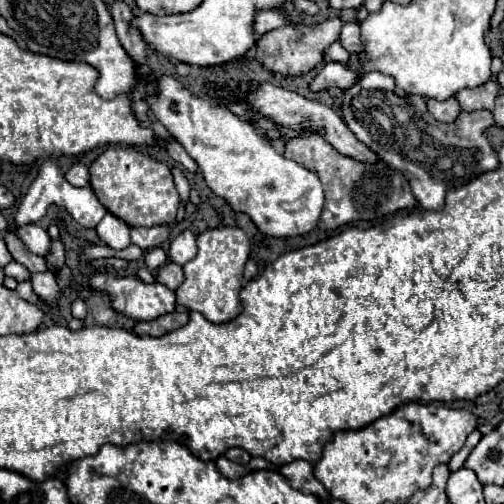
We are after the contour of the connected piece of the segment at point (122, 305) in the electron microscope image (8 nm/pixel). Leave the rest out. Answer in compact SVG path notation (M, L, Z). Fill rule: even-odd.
M97 272L83 282L107 290L111 306L135 320L155 320L163 314L175 312L175 292L159 282L145 284L139 278L115 278L105 272Z

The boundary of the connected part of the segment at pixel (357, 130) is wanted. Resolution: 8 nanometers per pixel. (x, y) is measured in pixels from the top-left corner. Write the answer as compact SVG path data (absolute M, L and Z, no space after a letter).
M369 72L369 78L363 76L359 84L345 90L343 120L359 142L407 176L415 198L427 210L439 210L437 206L445 204L447 188L465 184L479 176L479 172L487 172L499 164L495 150L483 134L485 128L493 126L491 112L461 112L455 124L443 124L429 114L427 106L423 108L421 96L405 94L393 77L381 72Z

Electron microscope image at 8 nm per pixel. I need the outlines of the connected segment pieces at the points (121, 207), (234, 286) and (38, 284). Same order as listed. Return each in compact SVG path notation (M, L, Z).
M109 146L89 166L91 188L107 212L129 226L169 224L177 216L179 194L165 162L131 146Z
M215 228L197 236L197 258L183 264L185 280L175 290L177 304L201 312L209 322L231 322L241 312L239 290L243 284L243 268L249 258L249 240L241 228Z
M43 272L43 274L31 276L31 284L33 284L35 294L41 300L45 300L49 306L57 306L59 298L61 298L61 288L59 288L53 272Z

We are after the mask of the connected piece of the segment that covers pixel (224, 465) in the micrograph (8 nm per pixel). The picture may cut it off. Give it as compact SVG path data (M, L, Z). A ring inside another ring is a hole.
M219 456L215 464L217 464L217 470L219 470L225 478L241 478L241 476L247 474L247 468L245 468L245 466L241 466L241 464L237 464L237 462L231 462L231 460L227 460L225 456Z

